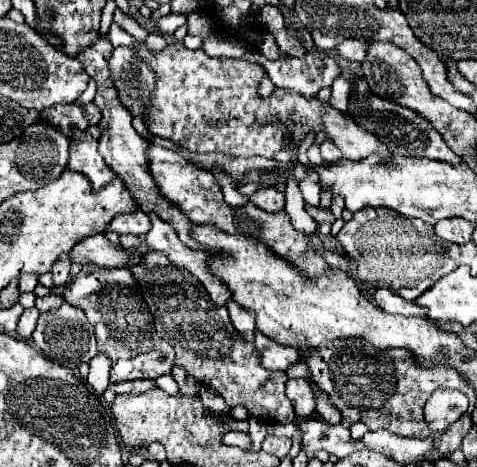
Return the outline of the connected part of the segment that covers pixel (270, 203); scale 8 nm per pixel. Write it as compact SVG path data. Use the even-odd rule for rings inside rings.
M259 189L249 199L251 203L255 203L259 209L267 213L281 213L285 209L285 197L281 191L275 191L275 189Z

